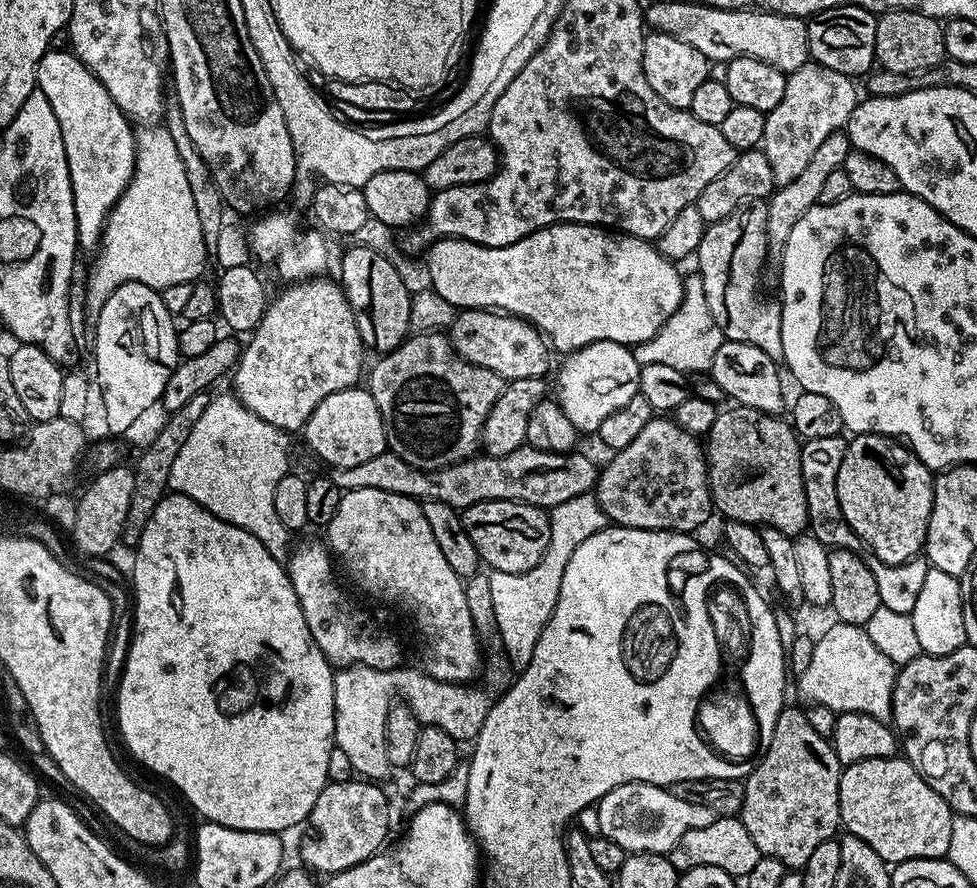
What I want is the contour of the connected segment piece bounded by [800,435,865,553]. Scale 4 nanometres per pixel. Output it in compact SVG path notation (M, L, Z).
M843 435L834 438L814 438L803 441L800 445L802 458L802 486L806 492L806 510L808 511L808 528L811 535L818 538L829 550L845 548L851 552L863 553L864 543L850 530L842 518L842 506L838 506L838 466L848 449L848 440Z

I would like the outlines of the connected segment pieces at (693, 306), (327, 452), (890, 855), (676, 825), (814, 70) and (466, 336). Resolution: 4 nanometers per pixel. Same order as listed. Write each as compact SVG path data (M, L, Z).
M692 274L684 281L684 297L678 310L670 314L670 318L656 332L655 338L635 345L632 353L641 366L661 364L674 366L674 370L685 374L704 374L709 371L714 354L724 342L724 331L718 326L714 314L710 314L710 302L706 302L704 280L699 274Z
M364 386L326 394L326 398L314 406L314 412L304 424L303 436L309 450L322 463L329 464L329 469L332 470L358 466L361 462L382 454L388 446L378 402L374 402L372 393Z
M903 755L847 765L840 774L838 802L843 831L862 838L889 866L907 860L938 860L948 855L953 810Z
M623 784L610 790L595 805L596 824L599 835L610 838L610 842L618 842L622 850L629 854L634 852L658 852L667 854L671 848L686 834L686 830L698 830L698 826L710 826L716 820L714 810L706 810L706 806L694 806L694 802L685 802L683 798L674 798L674 794L659 784Z
M809 62L798 66L798 70L787 73L786 94L782 102L766 114L766 134L762 151L774 170L777 186L794 182L810 162L810 157L830 138L830 134L841 131L847 125L850 114L858 103L853 77L838 74L830 66Z
M465 308L455 313L450 325L452 347L474 366L494 370L504 381L518 378L544 378L548 372L550 345L544 334L521 316L487 308Z

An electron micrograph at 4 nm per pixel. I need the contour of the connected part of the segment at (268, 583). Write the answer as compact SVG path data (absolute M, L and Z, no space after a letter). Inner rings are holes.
M169 491L160 499L158 506L154 506L154 514L150 518L150 522L146 522L146 530L142 530L142 538L134 549L134 555L136 555L136 561L132 564L130 592L134 597L136 633L132 636L132 645L129 646L128 657L124 660L124 673L120 676L120 693L116 696L116 720L120 723L120 732L124 735L125 746L150 771L157 772L164 780L169 780L192 803L193 810L204 815L203 819L205 821L221 824L234 830L242 830L243 832L275 832L277 834L284 834L287 828L292 828L295 824L303 825L309 814L314 810L314 802L318 802L318 794L322 794L322 790L330 783L328 779L330 750L336 743L336 707L334 706L334 682L336 677L333 665L329 664L327 658L322 654L322 650L318 650L318 646L310 634L310 626L306 626L306 618L302 618L302 606L298 606L298 594L294 594L294 586L288 577L287 567L281 561L274 559L270 550L266 550L266 546L262 546L262 542L258 542L258 538L254 538L254 534L218 518L213 512L206 510L198 502L194 502L194 498L183 496L181 492L174 491Z

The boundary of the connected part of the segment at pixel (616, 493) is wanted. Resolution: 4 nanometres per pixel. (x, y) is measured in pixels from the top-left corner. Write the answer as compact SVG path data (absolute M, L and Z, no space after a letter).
M654 418L650 422L646 422L646 426L642 431L634 437L634 442L630 442L630 446L626 446L621 452L615 453L611 457L613 460L608 465L599 469L596 477L596 487L594 495L598 506L602 506L602 510L606 514L606 518L613 525L621 528L637 528L638 530L654 530L655 532L687 532L695 533L695 528L700 528L708 520L708 515L713 515L714 505L712 502L712 488L708 485L708 457L706 455L705 445L702 443L701 437L682 430L682 426L676 424L672 418Z

